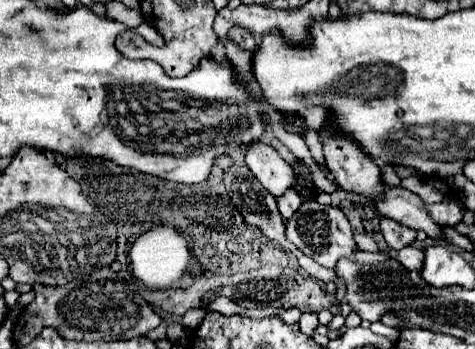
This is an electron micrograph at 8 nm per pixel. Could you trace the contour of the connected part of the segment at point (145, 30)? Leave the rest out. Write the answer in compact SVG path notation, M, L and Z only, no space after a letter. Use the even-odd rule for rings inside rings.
M148 23L138 25L134 31L136 31L138 35L142 35L148 43L164 43L164 37L162 37L162 35L158 35L158 31L156 31L152 25L148 25Z

